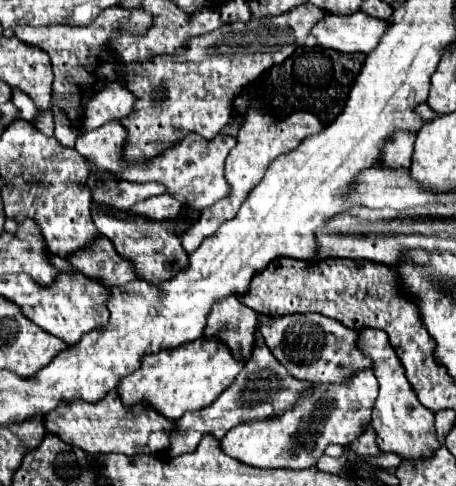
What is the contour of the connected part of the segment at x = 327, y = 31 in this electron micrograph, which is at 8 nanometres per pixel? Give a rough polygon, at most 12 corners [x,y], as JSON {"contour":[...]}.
{"contour":[[330,16],[312,34],[322,48],[370,54],[390,20]]}

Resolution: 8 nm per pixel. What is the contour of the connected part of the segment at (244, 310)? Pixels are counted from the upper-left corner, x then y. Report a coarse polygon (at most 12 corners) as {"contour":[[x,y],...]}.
{"contour":[[236,296],[216,304],[204,334],[234,356],[254,346],[256,312]]}

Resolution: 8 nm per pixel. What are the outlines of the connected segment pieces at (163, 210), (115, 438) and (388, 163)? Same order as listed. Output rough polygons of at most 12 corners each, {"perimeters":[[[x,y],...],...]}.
{"perimeters":[[[168,194],[148,198],[132,210],[154,220],[174,218],[182,204]],[[112,390],[44,422],[88,454],[158,454],[174,420]],[[398,130],[376,166],[410,168],[416,132]]]}

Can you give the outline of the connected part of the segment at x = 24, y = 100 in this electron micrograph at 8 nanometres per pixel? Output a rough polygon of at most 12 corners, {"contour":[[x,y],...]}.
{"contour":[[17,88],[12,102],[20,110],[20,118],[38,120],[40,110]]}

